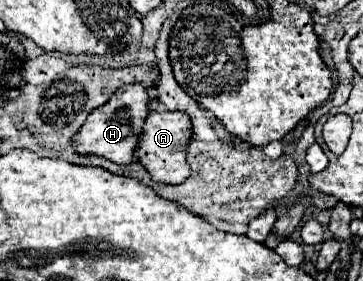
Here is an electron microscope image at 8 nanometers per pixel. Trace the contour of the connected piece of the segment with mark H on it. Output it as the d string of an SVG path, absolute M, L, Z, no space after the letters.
M143 83L121 87L119 91L113 93L113 97L105 105L101 105L87 117L87 121L83 123L79 133L73 137L75 151L101 155L101 157L105 157L113 163L119 163L119 165L131 163L133 153L139 143L139 135L143 131L143 123L151 111L149 109L151 101L153 101L153 97L149 97L149 89Z

